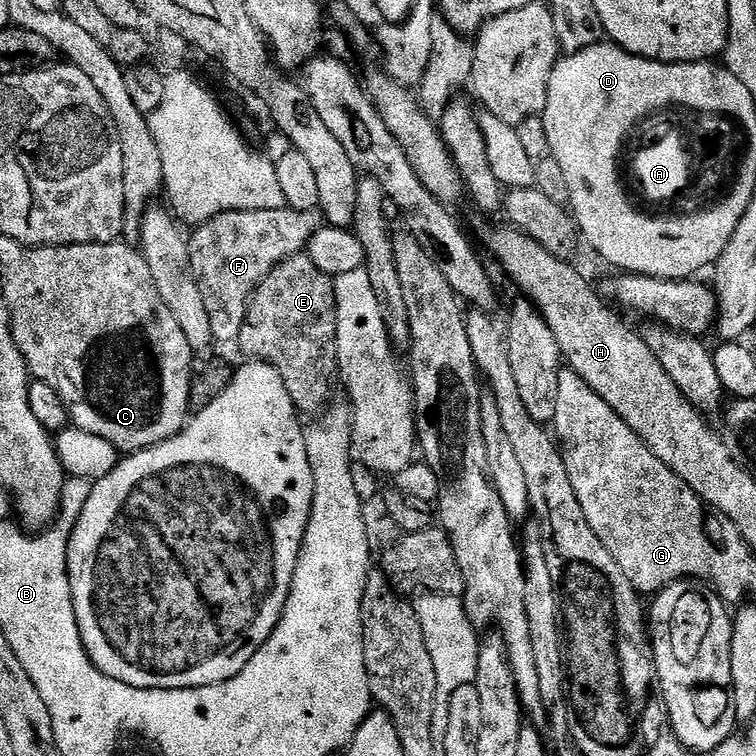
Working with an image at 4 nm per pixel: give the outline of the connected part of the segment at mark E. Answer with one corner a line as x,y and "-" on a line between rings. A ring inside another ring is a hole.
307,254
291,256
286,262
274,266
270,274
252,295
248,307
248,317
240,331
238,347
245,352
245,357
262,360
272,364
278,374
282,374
282,382
286,382
286,390
290,390
290,398
294,402
297,413
305,417
316,418
329,407
332,396
332,379
338,376
336,363
336,285
333,277
322,274
314,262
310,262

